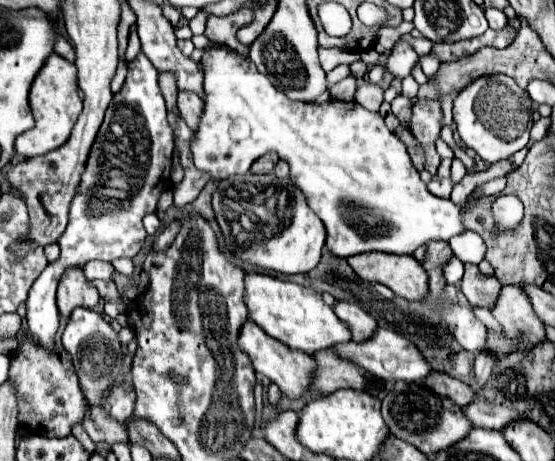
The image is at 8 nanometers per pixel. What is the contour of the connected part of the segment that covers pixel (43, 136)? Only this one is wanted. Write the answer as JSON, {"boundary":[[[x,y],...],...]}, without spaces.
{"boundary":[[[50,54],[50,58],[42,66],[42,70],[38,72],[38,76],[30,88],[30,108],[32,108],[36,126],[16,138],[18,154],[22,154],[26,158],[42,156],[50,150],[60,148],[68,140],[72,126],[76,124],[76,118],[82,112],[82,100],[78,96],[78,76],[76,74],[78,74],[78,70],[74,64],[70,64],[68,60],[64,60],[58,54]]]}

